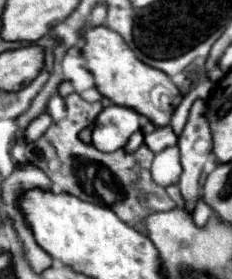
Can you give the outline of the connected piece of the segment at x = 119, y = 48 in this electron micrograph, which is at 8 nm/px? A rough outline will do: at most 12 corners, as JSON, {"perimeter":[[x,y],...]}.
{"perimeter":[[84,29],[82,55],[98,91],[168,125],[182,101],[164,71],[116,31]]}

